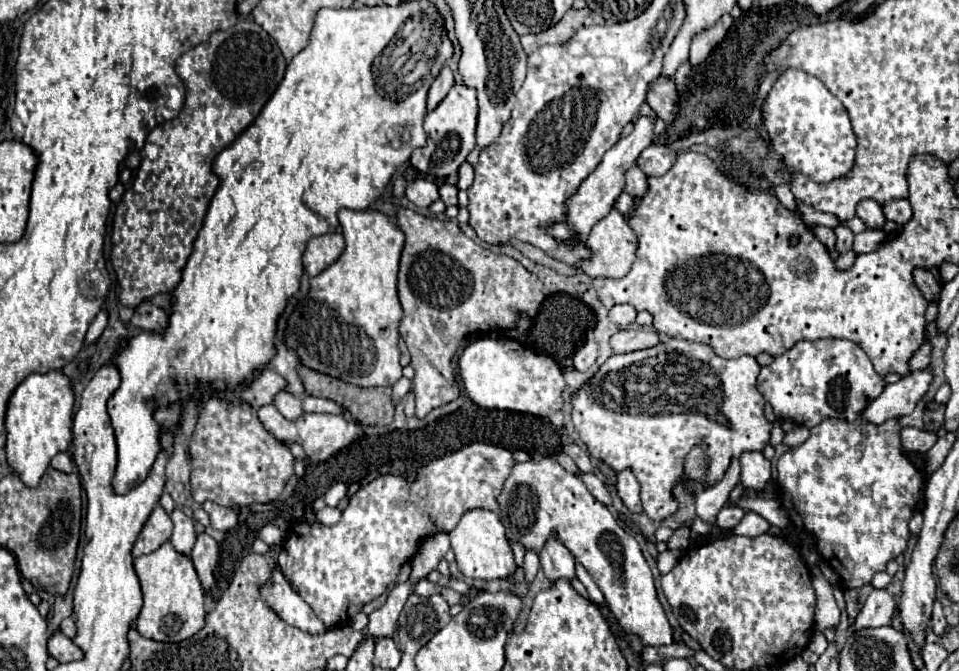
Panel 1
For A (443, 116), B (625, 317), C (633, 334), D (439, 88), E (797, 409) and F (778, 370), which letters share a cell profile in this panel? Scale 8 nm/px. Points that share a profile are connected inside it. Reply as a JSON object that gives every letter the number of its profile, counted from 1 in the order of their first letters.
{"A":1,"B":2,"C":3,"D":4,"E":5,"F":5}

